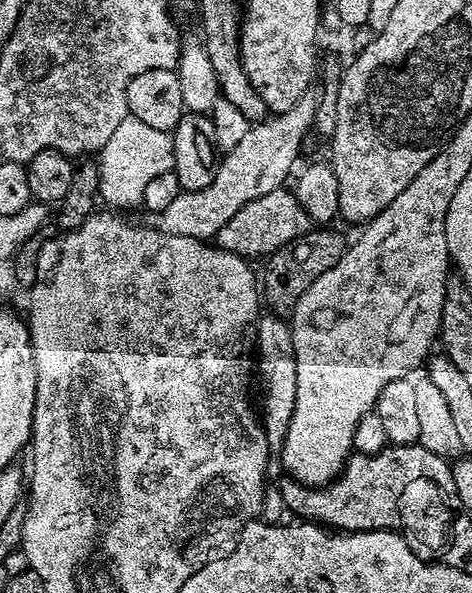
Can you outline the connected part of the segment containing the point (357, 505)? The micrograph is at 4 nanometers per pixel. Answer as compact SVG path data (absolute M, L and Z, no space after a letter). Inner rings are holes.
M419 442L406 445L385 445L373 455L349 454L344 470L323 487L305 487L295 481L284 481L280 499L296 514L295 518L344 533L383 530L383 511L395 502L395 494L403 487L410 474L439 479L451 486L452 467L449 460L435 455Z

